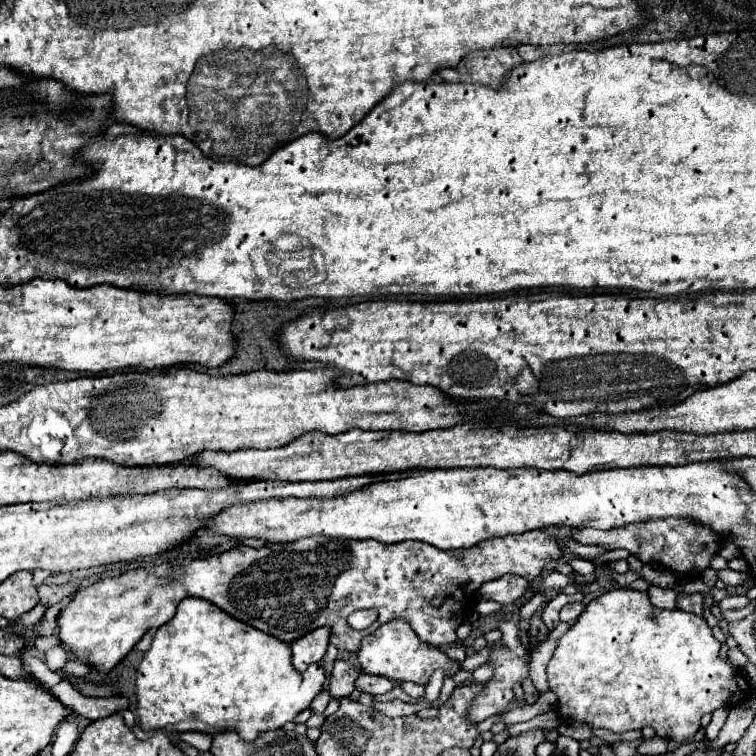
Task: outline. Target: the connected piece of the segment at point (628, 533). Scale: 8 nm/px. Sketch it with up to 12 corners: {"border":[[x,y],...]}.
{"border":[[692,518],[614,530],[574,528],[580,544],[644,564],[704,572],[720,534]]}

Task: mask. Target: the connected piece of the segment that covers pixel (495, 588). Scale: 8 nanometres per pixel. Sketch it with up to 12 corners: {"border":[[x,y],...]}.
{"border":[[502,576],[480,586],[478,596],[510,604],[524,596],[522,576]]}

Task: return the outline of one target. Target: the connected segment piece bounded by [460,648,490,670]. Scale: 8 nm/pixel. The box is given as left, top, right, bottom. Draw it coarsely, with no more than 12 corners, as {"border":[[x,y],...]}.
{"border":[[490,648],[466,656],[460,670],[476,670],[488,660]]}

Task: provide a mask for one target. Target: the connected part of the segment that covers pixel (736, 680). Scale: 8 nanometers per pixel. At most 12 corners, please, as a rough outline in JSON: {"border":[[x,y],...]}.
{"border":[[594,598],[548,668],[564,720],[680,744],[746,678],[702,616]]}

